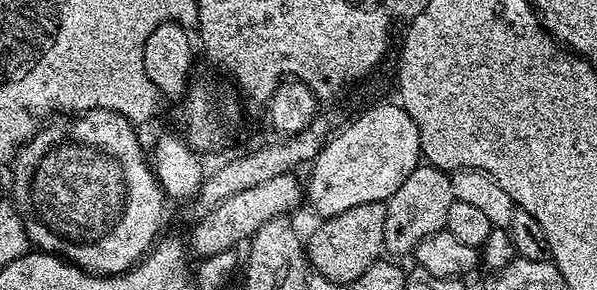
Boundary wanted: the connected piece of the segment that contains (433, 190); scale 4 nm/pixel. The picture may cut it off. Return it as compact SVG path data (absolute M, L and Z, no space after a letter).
M419 163L418 167L408 174L408 178L404 179L400 188L385 201L383 249L394 258L409 257L416 245L424 242L424 238L445 229L448 206L452 206L453 201L450 176L430 164Z

